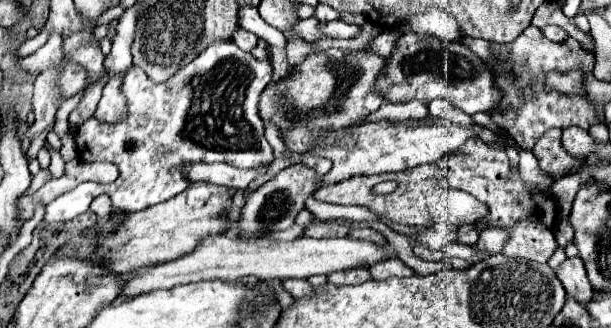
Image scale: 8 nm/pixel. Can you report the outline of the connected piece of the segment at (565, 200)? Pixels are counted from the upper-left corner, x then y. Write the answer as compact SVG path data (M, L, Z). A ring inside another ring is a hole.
M580 172L580 174L574 174L574 176L564 176L564 178L558 178L554 184L552 184L552 194L554 194L554 200L556 200L556 208L558 208L558 214L560 216L568 216L570 214L570 208L572 208L572 200L576 196L576 190L578 186L582 184L588 184L590 180L594 180L590 176L590 172Z

